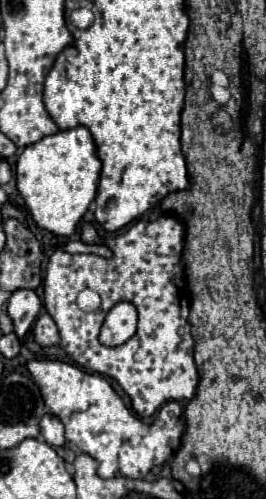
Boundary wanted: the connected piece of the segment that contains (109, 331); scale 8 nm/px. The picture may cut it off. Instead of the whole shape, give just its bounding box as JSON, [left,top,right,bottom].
[100,302,138,346]

